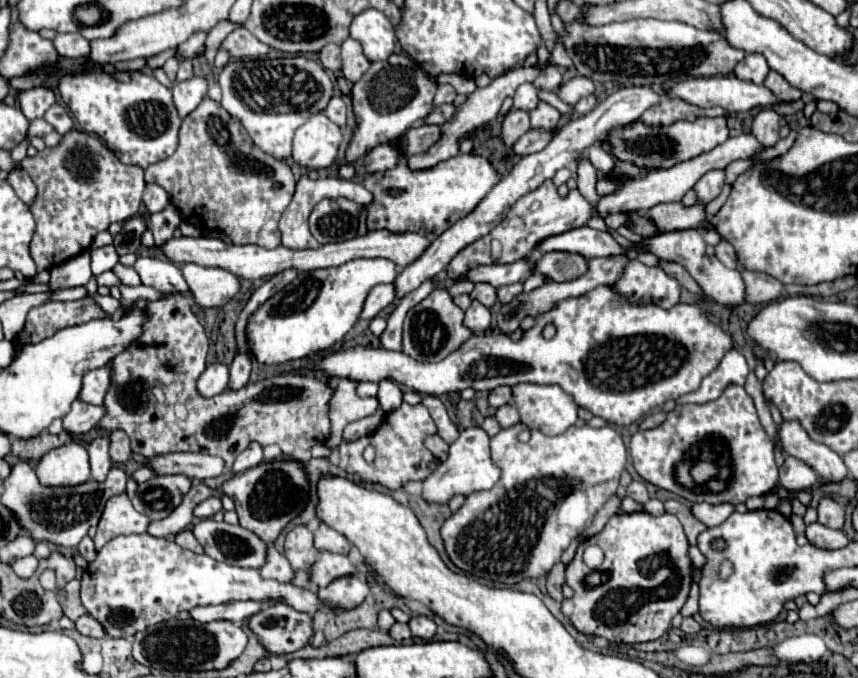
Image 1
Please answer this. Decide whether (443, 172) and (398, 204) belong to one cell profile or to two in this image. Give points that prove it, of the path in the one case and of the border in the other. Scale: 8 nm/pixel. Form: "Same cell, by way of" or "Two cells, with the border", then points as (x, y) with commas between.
Same cell, by way of (403, 210)

